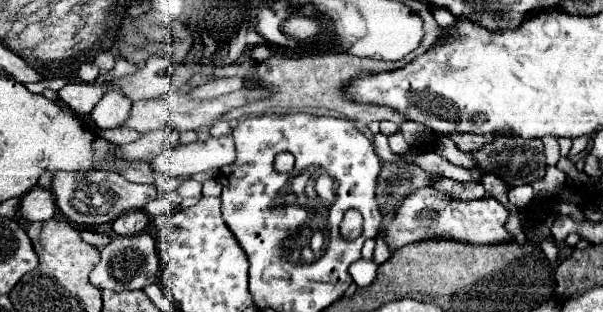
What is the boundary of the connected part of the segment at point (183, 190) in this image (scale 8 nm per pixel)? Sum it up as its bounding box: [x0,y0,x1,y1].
[180,179,202,197]

